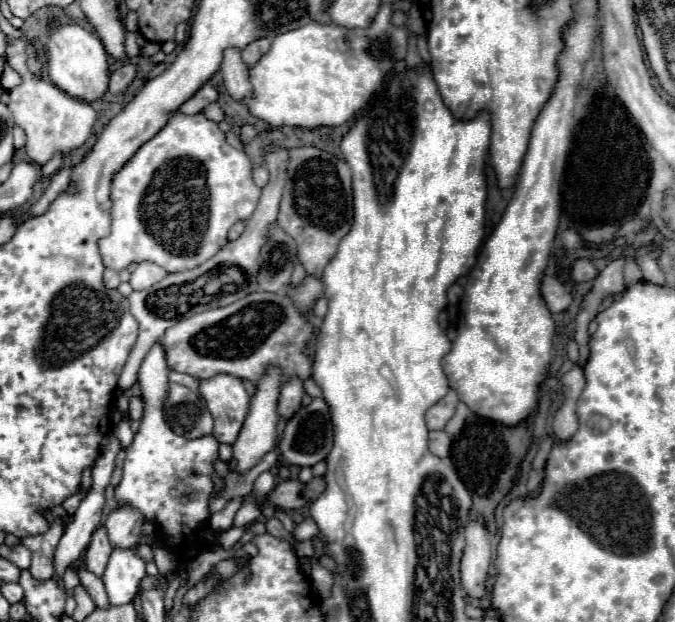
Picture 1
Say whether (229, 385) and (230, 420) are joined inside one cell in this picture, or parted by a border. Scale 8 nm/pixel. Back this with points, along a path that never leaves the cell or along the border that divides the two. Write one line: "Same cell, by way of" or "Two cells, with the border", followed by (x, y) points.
Same cell, by way of (225, 401)

